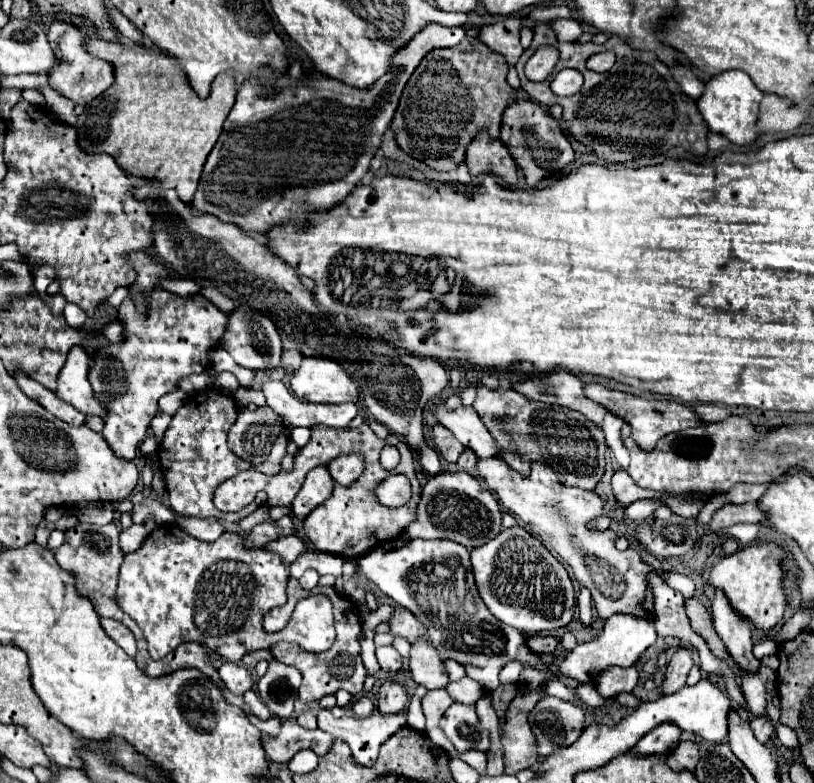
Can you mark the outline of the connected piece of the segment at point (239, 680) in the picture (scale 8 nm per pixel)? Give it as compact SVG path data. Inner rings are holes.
M224 662L218 670L222 682L226 684L226 688L234 694L244 694L248 690L252 690L254 686L254 678L252 678L252 672L248 668L244 668L242 664L230 664L230 662Z

